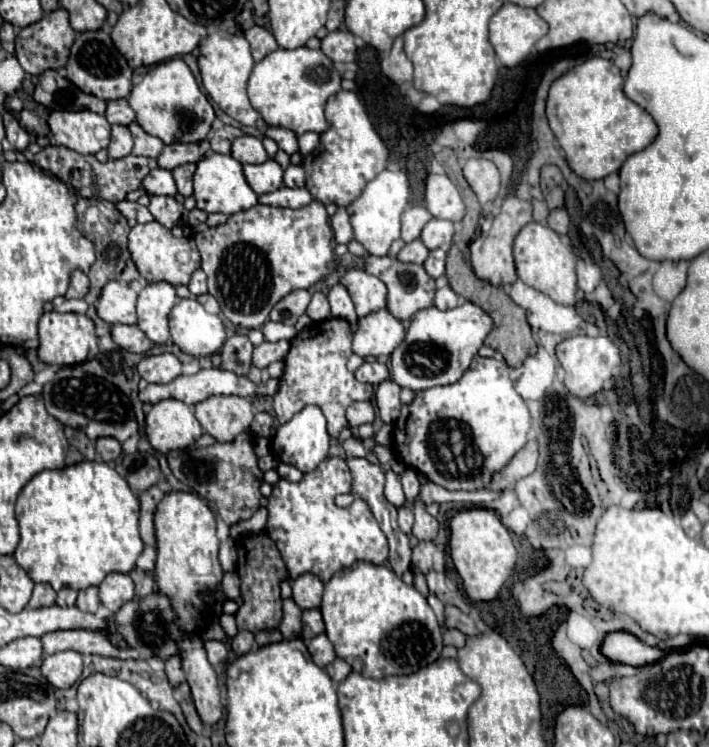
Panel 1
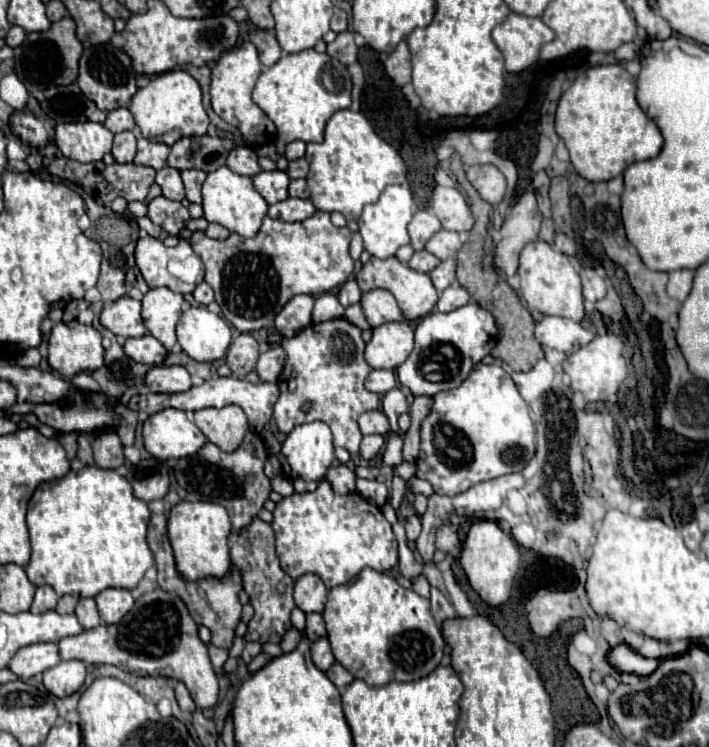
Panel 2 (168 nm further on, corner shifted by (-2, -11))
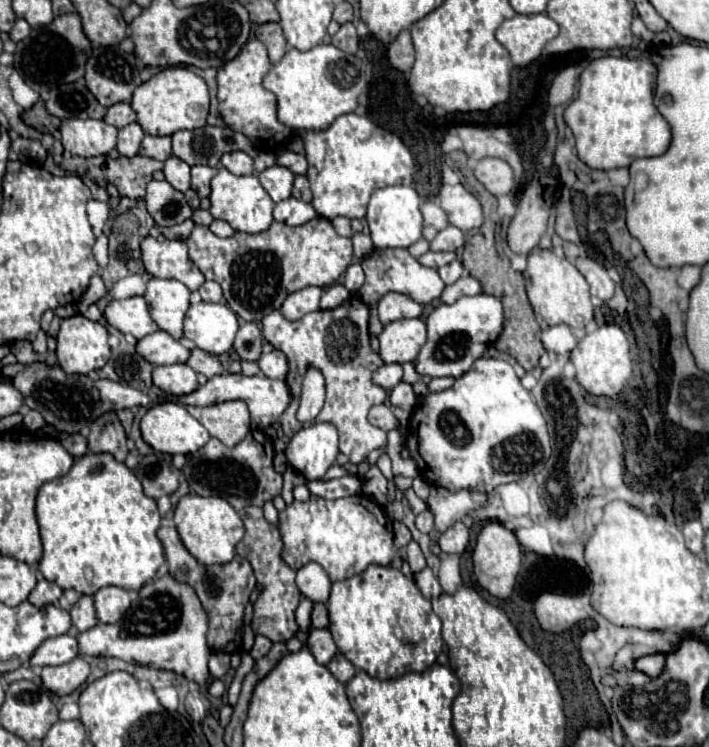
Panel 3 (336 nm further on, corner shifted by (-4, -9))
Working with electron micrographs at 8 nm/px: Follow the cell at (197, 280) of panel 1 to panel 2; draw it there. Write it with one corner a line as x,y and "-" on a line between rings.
199,283
197,289
193,291
195,301
199,301
201,305
209,305
213,301
213,289
207,283

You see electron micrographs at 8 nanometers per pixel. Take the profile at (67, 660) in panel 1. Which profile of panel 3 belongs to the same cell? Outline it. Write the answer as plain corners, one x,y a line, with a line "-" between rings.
75,657
65,665
43,667
43,673
41,673
43,685
55,695
73,693
77,687
85,683
87,677
89,677
89,665
81,657

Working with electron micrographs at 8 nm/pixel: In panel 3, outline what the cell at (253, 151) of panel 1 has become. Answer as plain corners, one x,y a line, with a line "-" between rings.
231,151
221,157
221,165
227,167
233,175
253,175
253,159
245,151

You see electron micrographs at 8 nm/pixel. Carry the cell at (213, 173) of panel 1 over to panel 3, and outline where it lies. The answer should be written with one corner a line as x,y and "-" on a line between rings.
219,167
217,175
211,179
211,215
215,219
227,221
235,231
243,233
261,233
273,223
273,199
269,193
261,187
257,175
245,175
237,177
229,169

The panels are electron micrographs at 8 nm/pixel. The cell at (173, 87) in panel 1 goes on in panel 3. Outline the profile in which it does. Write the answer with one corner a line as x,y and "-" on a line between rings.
167,67
155,73
147,83
141,83
139,89
135,89
131,107
137,113
137,123
147,135
173,135
181,129
191,131
205,127
209,115
209,91
205,81
189,67

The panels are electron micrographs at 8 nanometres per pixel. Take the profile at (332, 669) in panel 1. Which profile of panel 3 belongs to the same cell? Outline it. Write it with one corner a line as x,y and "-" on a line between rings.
337,653
337,655
327,663
327,669
329,669
341,683
347,683
347,681
357,673
357,669
355,669
341,653

